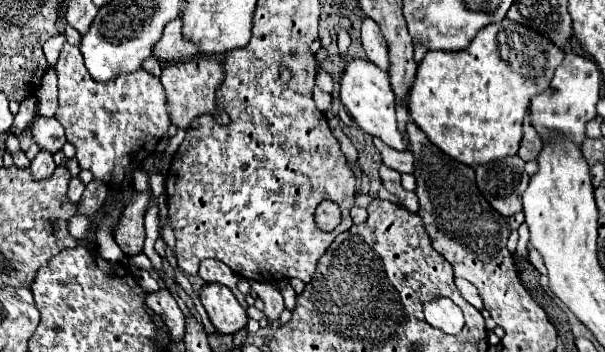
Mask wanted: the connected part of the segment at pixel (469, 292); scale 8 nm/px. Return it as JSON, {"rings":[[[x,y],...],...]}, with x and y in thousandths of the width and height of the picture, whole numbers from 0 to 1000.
{"rings":[[[754,790],[754,813],[757,813],[757,824],[764,830],[764,841],[767,841],[767,852],[774,852],[787,881],[800,881],[800,864],[797,864],[797,847],[790,841],[790,824],[787,824],[787,813],[783,807],[777,807],[774,795],[767,795],[767,790]]]}

